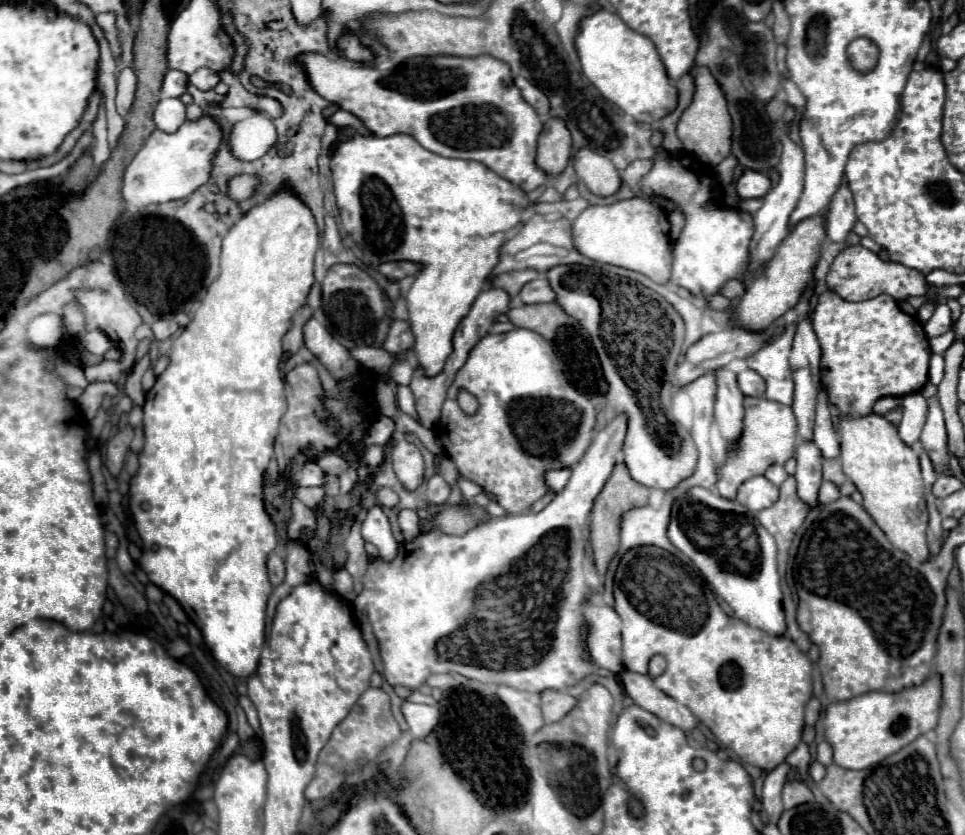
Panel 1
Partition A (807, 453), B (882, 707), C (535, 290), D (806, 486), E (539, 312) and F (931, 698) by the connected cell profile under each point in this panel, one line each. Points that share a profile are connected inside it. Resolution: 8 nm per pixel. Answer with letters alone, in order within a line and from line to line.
A D
B F
C
E

